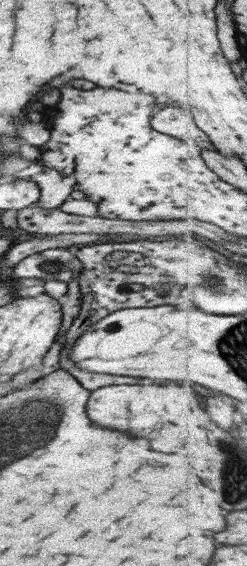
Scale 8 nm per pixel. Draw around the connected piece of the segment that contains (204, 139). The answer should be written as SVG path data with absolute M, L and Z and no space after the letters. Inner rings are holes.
M163 106L158 107L152 116L152 127L181 140L196 140L203 148L215 148L211 137L197 125L194 112L192 117L186 117L186 112L178 107L165 107L166 109Z

